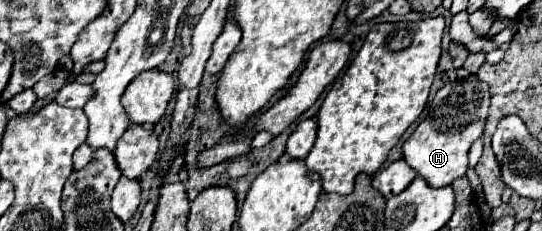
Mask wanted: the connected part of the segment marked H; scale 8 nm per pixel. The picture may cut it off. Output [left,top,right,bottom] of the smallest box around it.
[404,75,490,187]

